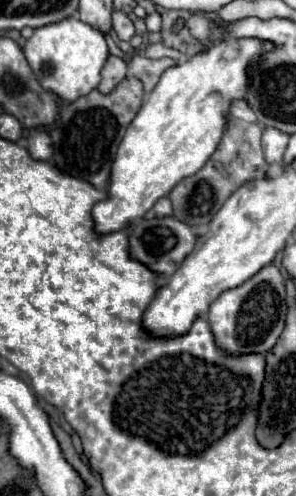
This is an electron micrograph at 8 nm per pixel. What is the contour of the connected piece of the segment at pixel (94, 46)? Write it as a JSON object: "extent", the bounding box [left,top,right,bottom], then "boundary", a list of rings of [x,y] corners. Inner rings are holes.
{"extent":[23,17,109,103],"boundary":[[[69,17],[65,21],[57,21],[53,25],[43,25],[35,29],[35,33],[27,39],[23,53],[37,81],[41,81],[41,87],[59,97],[61,101],[69,103],[97,89],[101,79],[101,69],[109,57],[109,49],[103,35],[91,25],[85,25],[77,17]]]}

